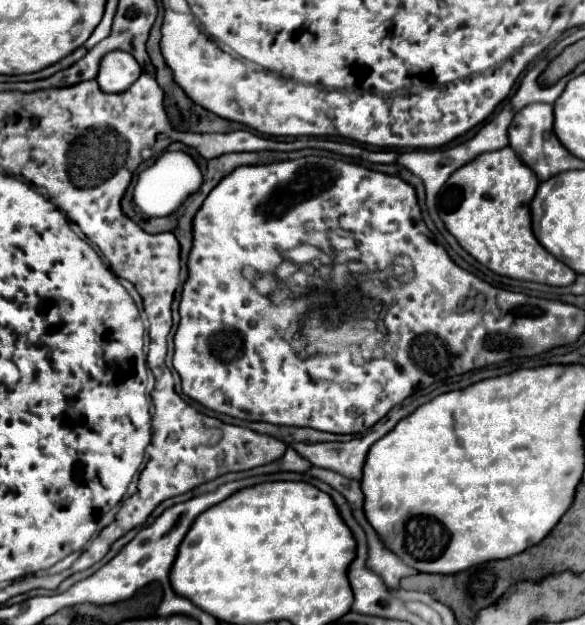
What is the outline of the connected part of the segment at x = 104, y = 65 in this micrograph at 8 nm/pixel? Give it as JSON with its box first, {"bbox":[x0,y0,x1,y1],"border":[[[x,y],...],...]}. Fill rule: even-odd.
{"bbox":[96,50,140,94],"border":[[[114,50],[102,58],[96,82],[102,92],[114,94],[128,90],[138,76],[140,76],[140,64],[134,60],[134,56],[128,52]]]}

